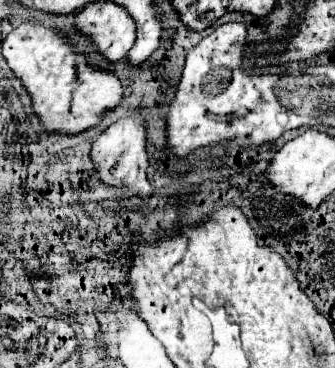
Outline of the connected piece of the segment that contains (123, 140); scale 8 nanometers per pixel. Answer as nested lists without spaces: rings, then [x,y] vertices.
[[[123,118],[117,124],[109,126],[99,138],[93,142],[91,148],[91,160],[97,170],[97,176],[103,184],[115,186],[115,188],[125,188],[129,196],[137,196],[143,202],[149,200],[151,196],[151,184],[147,180],[147,152],[145,152],[145,126],[143,118]]]

